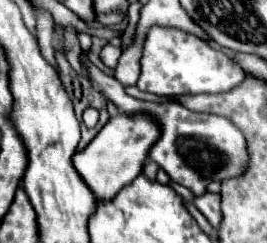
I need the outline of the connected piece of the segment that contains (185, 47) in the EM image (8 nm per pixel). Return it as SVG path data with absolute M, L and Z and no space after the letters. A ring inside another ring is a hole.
M152 25L150 31L146 33L140 65L142 73L136 87L140 91L154 93L160 97L224 93L230 91L232 87L238 87L246 77L246 71L238 63L234 63L228 55L214 51L206 41L176 27L160 25Z

